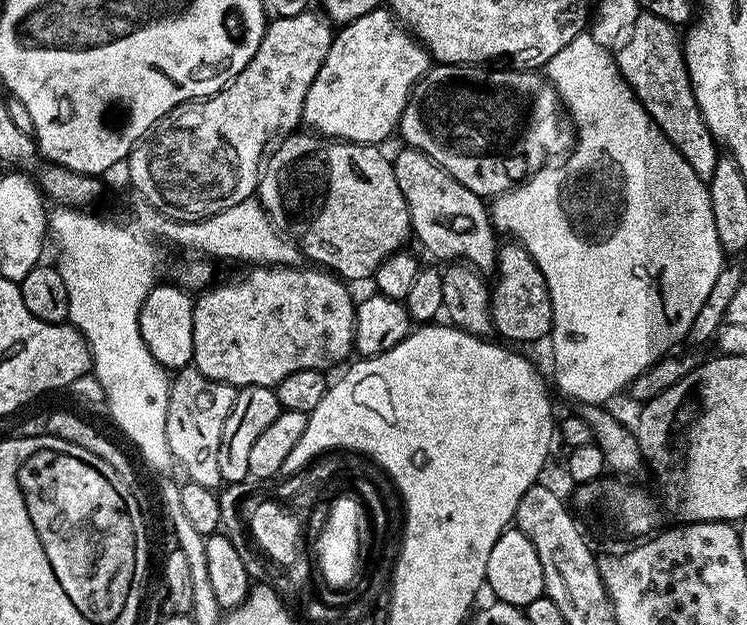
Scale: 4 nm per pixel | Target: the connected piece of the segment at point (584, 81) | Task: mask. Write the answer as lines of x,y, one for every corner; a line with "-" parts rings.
581,34
573,43
562,46
562,50
554,54
554,58
550,58
548,66
552,75
548,74
546,79
556,89
557,97
566,109
567,119
574,129
574,147
571,149
573,152
569,151
557,168
552,168
553,166
539,168
523,184
517,184
509,192
503,192
502,195
495,197
490,204
490,215
493,225
501,233
509,232
512,235
509,237
528,251
530,258
534,258
538,270
542,270
542,278
546,278
552,303
550,345
552,344
552,360
556,363
556,384
560,387
561,394
577,400
577,405
580,406
586,404
604,406
609,403
607,400
611,396
623,393
632,380
638,378
638,374
642,374
642,370
646,370
665,354
671,353
675,349
672,347
680,339
683,341
687,337
694,326
698,310
702,310
702,305
706,303
706,298
714,287
714,281
725,266
726,253
718,242
718,229
714,226
714,214
710,210
707,183
700,180
698,174
694,174
694,170
690,170
690,162
686,162
686,158
678,154
675,146
669,140
665,140
664,131
653,122
650,114
646,114
639,98
632,93
632,87
628,85
626,78
622,78
615,55
609,55
607,51
593,43
591,35

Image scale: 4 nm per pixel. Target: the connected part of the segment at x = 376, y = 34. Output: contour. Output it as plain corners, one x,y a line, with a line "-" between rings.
387,7
376,8
370,14
343,25
333,35
330,54
326,54
322,70
318,70
314,82
310,82
310,90
306,90
303,123
308,123
307,127
313,133
324,138
346,140
350,144
383,145
383,140
399,129
402,110
412,87
429,67
430,57
424,45
413,37

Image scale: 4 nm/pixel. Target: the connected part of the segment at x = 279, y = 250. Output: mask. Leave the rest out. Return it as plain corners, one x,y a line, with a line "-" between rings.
253,198
238,202
238,206
230,206
218,214
214,214
205,220
186,220
177,222
165,219
164,236
173,240
180,248
197,248
197,253
207,254
209,257
217,256
220,260
249,260
252,266
296,266
301,263
302,253
293,241
285,238
272,224
271,218
264,212
259,199

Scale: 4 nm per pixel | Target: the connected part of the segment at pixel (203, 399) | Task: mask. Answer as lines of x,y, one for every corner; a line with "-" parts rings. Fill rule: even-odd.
195,366
179,369
170,384
170,402
166,410
167,451
180,463
187,479
198,486
216,490
222,481
218,470
218,445
222,443
222,426
230,418
237,389
226,382
206,378

